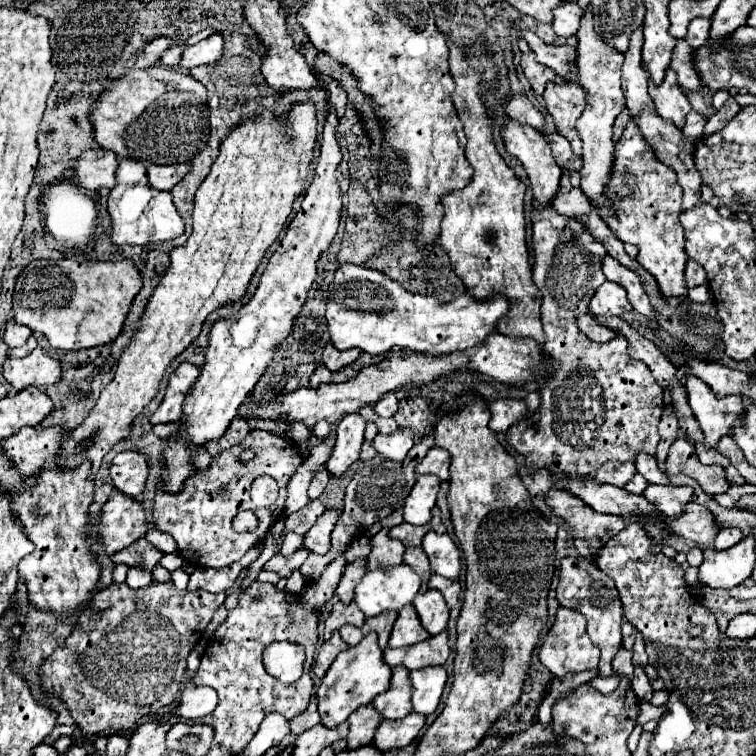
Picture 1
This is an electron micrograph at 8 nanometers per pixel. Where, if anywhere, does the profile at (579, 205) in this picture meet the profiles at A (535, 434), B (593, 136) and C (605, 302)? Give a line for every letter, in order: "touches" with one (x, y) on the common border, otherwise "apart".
A: touches (561, 214)
B: touches (586, 197)
C: apart

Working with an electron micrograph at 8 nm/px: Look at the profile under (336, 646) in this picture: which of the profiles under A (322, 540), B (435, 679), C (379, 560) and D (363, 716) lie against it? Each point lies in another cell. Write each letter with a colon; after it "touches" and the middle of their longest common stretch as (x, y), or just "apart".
A: apart
B: apart
C: apart
D: apart

